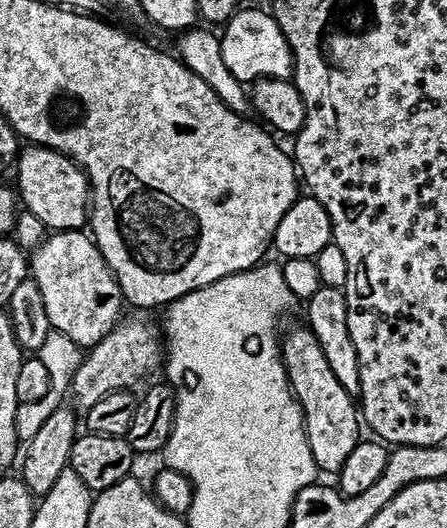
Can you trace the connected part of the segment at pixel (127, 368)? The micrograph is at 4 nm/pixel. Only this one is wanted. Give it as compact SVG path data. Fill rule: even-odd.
M138 314L135 320L119 319L114 329L104 334L104 338L100 338L100 342L93 344L83 355L68 389L69 395L74 395L72 404L79 413L85 414L92 410L92 406L96 406L104 394L133 389L133 384L141 376L163 367L164 337L159 325L155 321L153 324L146 316L149 315Z

